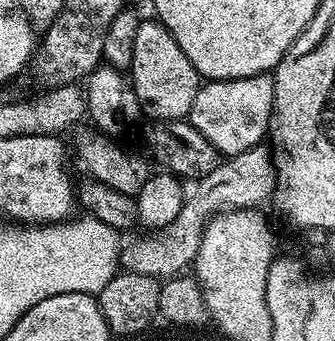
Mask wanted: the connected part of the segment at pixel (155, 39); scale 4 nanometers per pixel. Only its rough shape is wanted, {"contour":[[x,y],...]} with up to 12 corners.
{"contour":[[141,22],[130,79],[143,115],[185,119],[202,77],[162,23]]}

